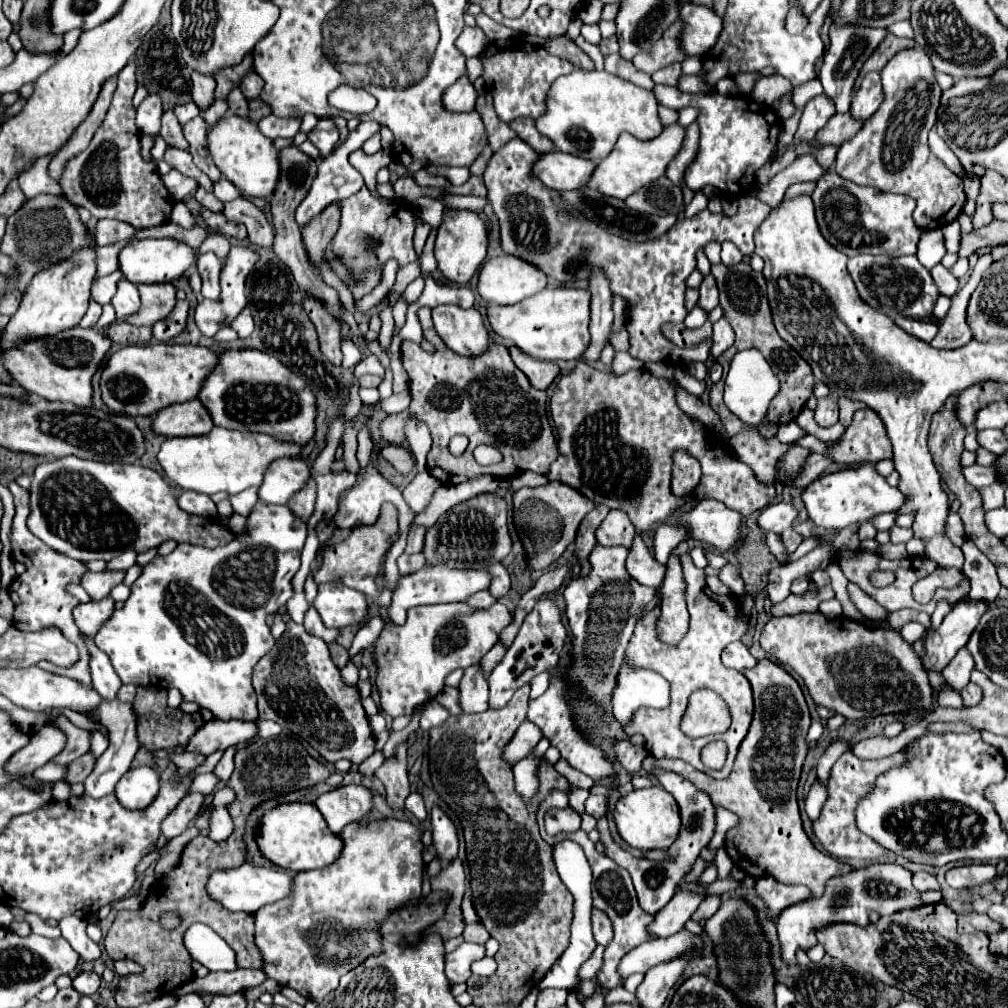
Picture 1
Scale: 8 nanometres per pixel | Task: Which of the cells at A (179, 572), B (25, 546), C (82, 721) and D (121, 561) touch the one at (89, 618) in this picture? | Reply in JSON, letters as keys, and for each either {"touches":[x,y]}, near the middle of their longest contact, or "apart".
{"A":{"touches":[103,623]},"B":{"touches":[75,622]},"C":"apart","D":"apart"}

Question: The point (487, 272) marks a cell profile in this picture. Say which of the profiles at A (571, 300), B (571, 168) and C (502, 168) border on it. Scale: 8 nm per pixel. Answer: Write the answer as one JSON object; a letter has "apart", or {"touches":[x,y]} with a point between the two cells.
{"A":{"touches":[519,302]},"B":"apart","C":{"touches":[530,262]}}

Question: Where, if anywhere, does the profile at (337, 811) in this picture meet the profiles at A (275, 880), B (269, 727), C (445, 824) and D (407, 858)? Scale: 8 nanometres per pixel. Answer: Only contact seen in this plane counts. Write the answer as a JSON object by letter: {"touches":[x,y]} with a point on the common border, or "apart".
{"A":"apart","B":"apart","C":"apart","D":{"touches":[347,824]}}

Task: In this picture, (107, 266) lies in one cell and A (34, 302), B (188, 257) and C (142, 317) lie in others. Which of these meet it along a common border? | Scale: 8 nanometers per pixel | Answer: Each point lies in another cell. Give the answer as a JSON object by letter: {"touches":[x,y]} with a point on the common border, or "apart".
{"A":{"touches":[95,259]},"B":{"touches":[119,252]},"C":"apart"}

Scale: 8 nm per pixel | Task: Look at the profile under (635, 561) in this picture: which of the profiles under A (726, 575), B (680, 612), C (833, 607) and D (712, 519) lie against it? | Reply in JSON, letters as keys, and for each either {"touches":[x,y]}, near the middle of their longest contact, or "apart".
{"A":"apart","B":{"touches":[664,576]},"C":"apart","D":"apart"}

